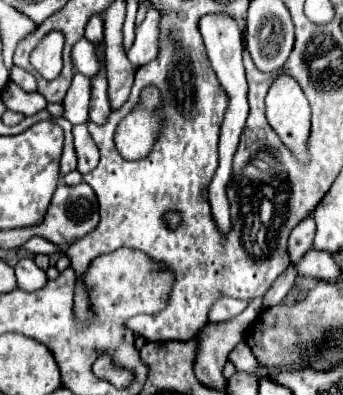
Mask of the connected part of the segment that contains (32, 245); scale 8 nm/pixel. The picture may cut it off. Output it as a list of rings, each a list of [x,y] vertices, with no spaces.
[[[32,238],[32,240],[28,240],[26,244],[24,244],[24,248],[28,250],[28,252],[32,252],[32,254],[52,254],[52,252],[58,252],[60,248],[56,248],[54,244],[48,244],[48,240],[44,240],[44,238]]]

